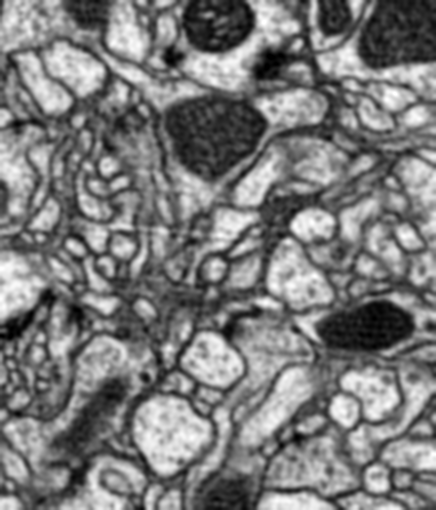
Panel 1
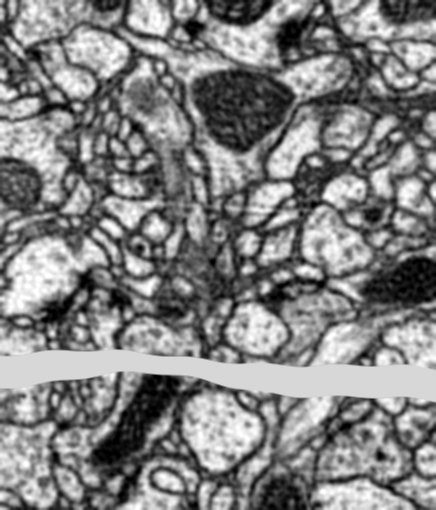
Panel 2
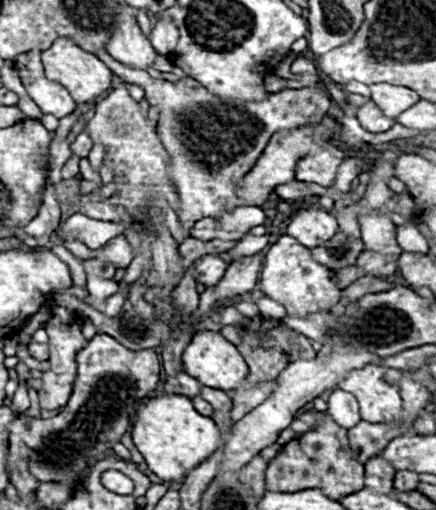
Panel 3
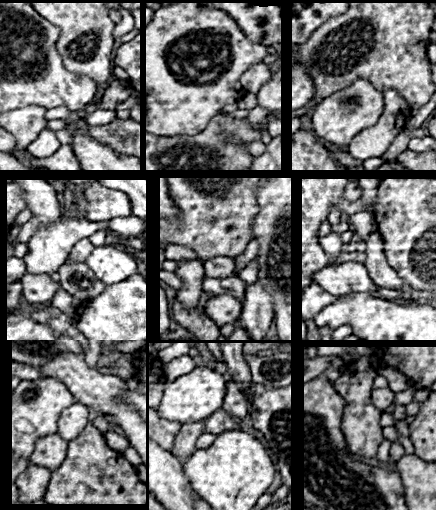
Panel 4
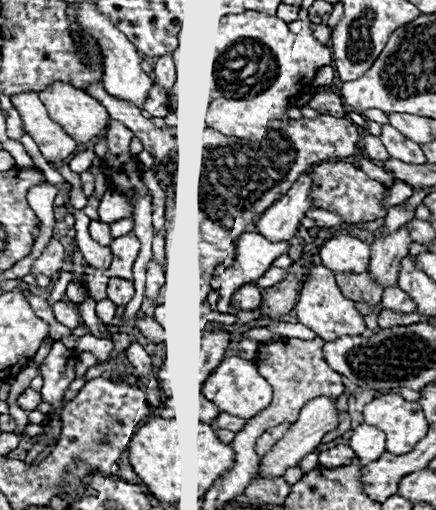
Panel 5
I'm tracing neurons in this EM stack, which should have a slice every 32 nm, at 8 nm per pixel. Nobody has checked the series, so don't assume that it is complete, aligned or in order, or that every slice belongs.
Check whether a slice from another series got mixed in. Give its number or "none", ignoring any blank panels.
none

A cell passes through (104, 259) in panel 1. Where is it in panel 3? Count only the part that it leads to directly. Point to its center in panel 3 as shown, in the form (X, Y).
(101, 268)

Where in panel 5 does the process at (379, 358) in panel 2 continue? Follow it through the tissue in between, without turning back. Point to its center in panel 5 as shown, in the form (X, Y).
(369, 443)

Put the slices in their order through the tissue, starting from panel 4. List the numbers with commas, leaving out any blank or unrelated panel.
4, 3, 2, 1, 5

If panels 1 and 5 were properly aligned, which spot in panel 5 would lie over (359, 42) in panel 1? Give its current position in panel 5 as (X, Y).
(383, 73)

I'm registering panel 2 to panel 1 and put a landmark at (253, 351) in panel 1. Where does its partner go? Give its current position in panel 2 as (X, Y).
(295, 316)

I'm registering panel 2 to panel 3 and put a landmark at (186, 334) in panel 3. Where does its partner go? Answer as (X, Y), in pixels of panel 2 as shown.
(227, 308)

